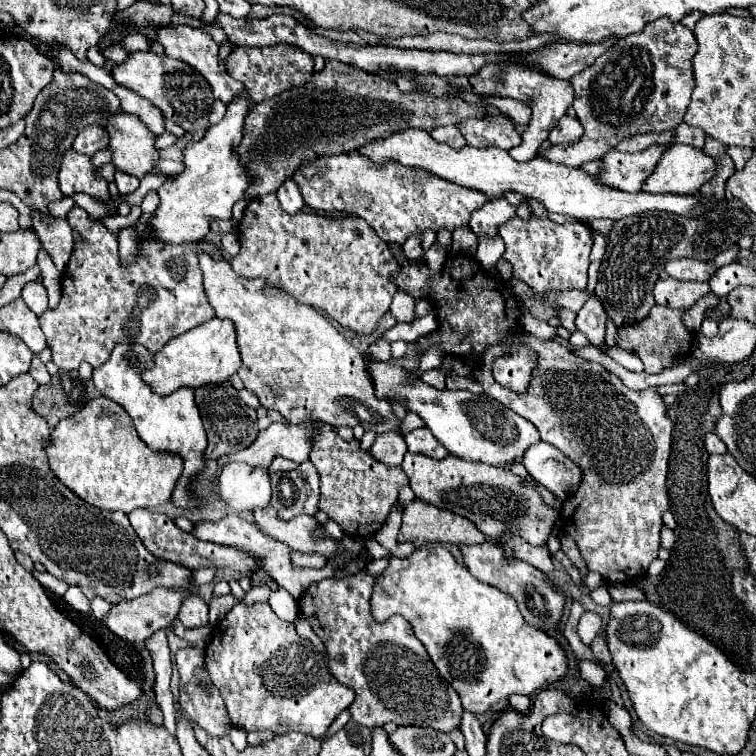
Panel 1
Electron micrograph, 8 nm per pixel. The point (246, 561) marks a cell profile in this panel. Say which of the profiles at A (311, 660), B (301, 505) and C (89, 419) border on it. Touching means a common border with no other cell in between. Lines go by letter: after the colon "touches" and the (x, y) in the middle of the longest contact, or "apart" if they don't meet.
A: apart
B: apart
C: touches (143, 507)

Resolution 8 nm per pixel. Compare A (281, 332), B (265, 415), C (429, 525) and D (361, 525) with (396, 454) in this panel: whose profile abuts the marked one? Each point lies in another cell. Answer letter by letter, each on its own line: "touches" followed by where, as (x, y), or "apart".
A: touches (388, 431)
B: apart
C: apart
D: touches (381, 462)

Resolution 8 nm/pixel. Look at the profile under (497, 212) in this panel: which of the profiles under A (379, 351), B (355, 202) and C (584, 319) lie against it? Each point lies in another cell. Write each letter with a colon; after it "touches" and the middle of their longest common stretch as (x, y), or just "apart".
A: apart
B: touches (476, 210)
C: apart

